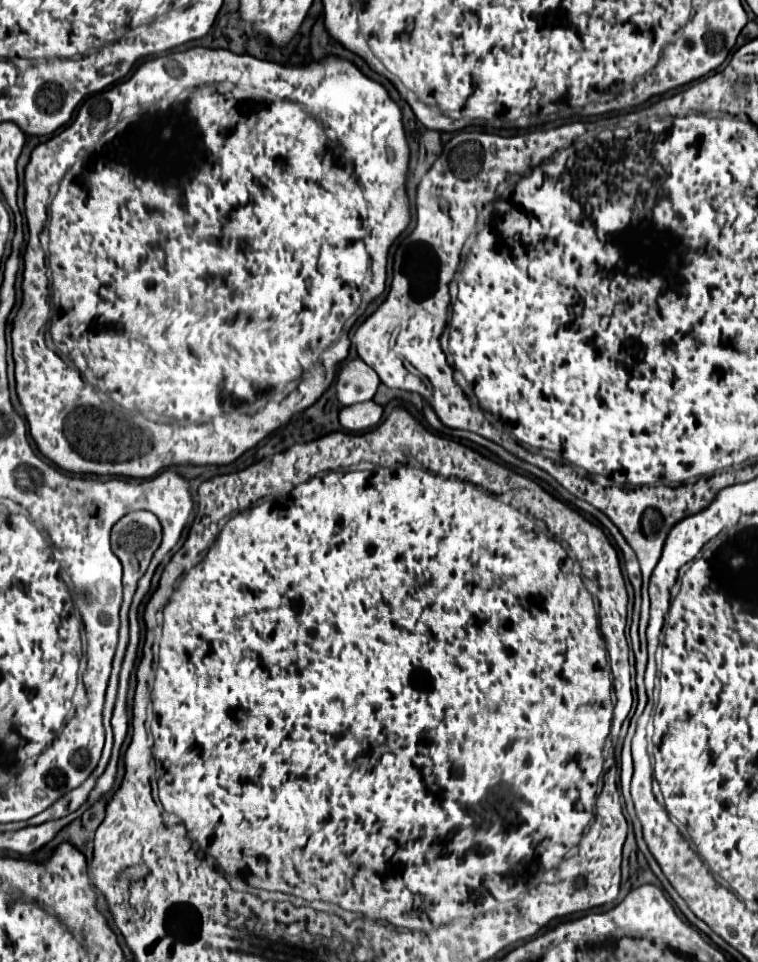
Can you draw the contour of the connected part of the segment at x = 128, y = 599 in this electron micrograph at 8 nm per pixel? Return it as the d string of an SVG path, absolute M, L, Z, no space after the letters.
M132 511L128 515L124 515L112 529L112 551L116 553L116 557L120 559L122 567L124 567L124 605L122 605L122 613L128 613L128 607L132 603L132 597L138 589L138 581L144 577L156 549L162 543L162 525L160 521L150 513L150 511Z

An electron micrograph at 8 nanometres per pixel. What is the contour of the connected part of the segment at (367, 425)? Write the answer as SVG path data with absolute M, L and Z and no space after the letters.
M374 401L350 405L340 411L340 425L346 431L354 431L354 433L368 431L380 423L382 413L384 413L384 409Z

